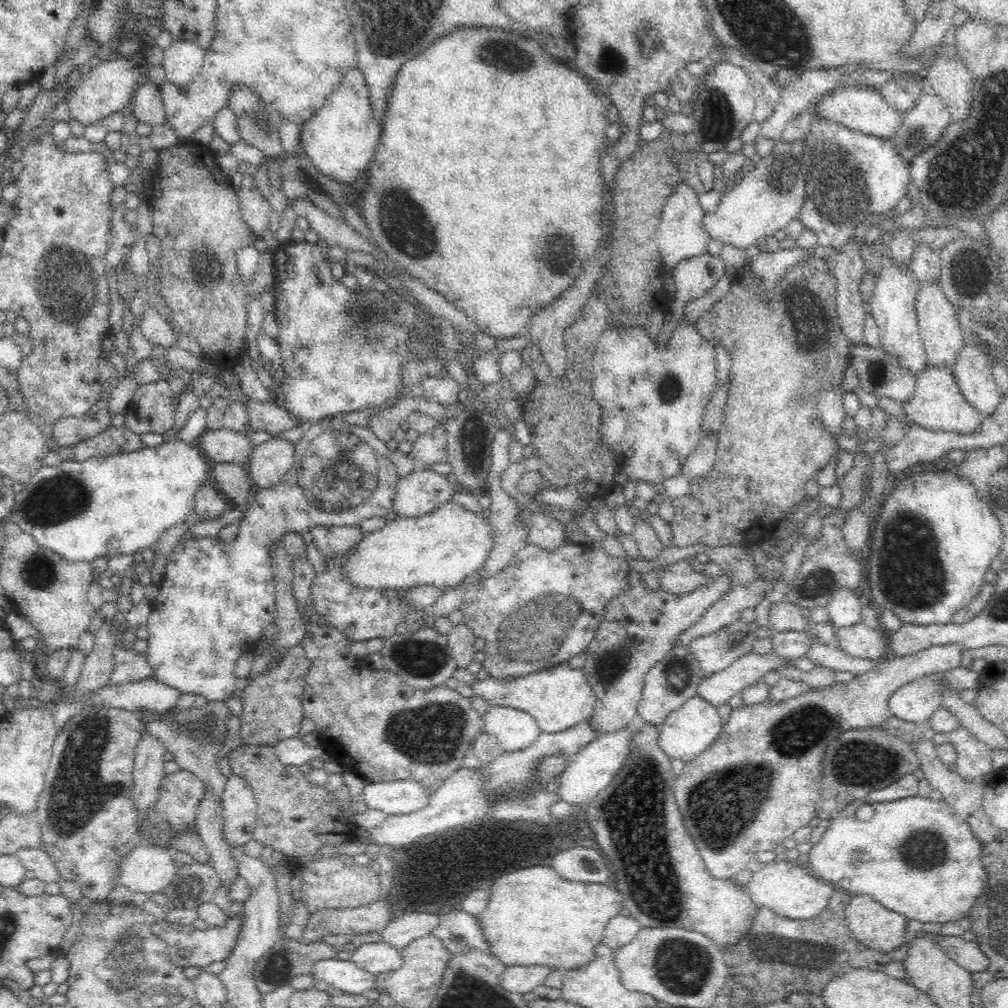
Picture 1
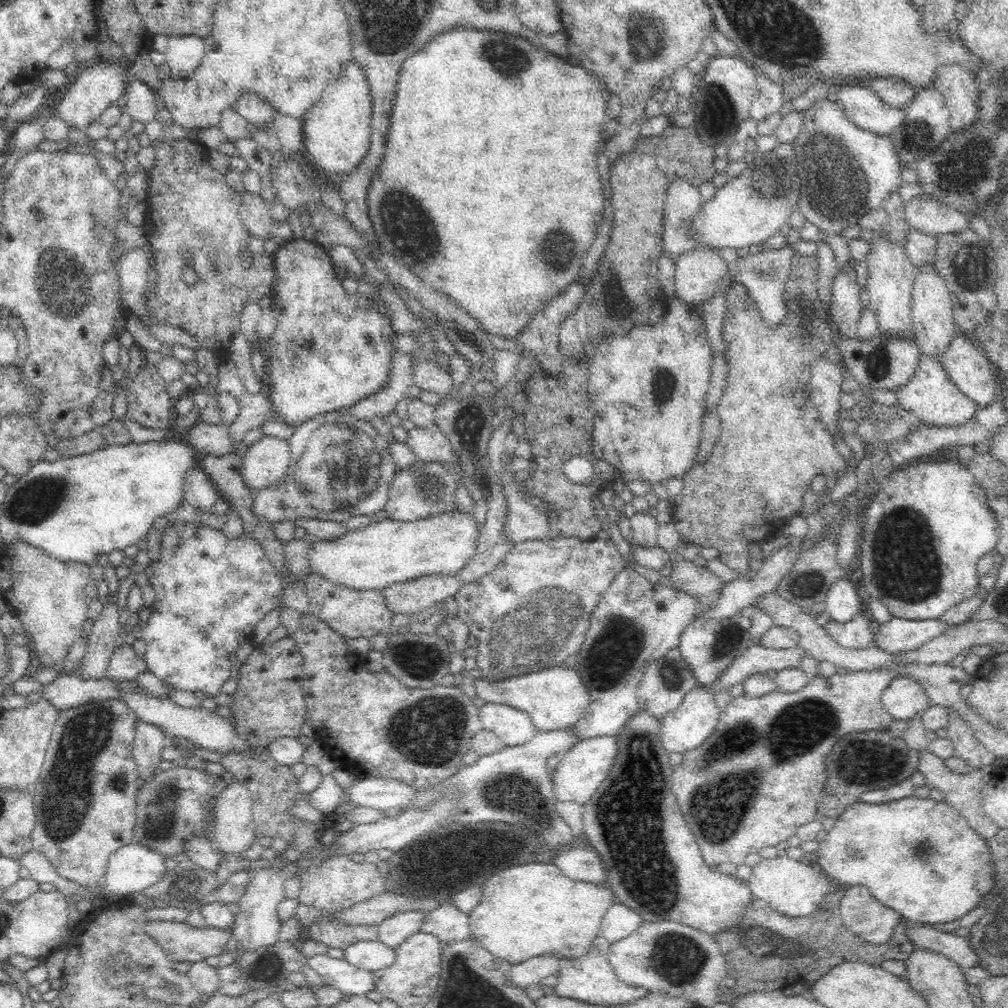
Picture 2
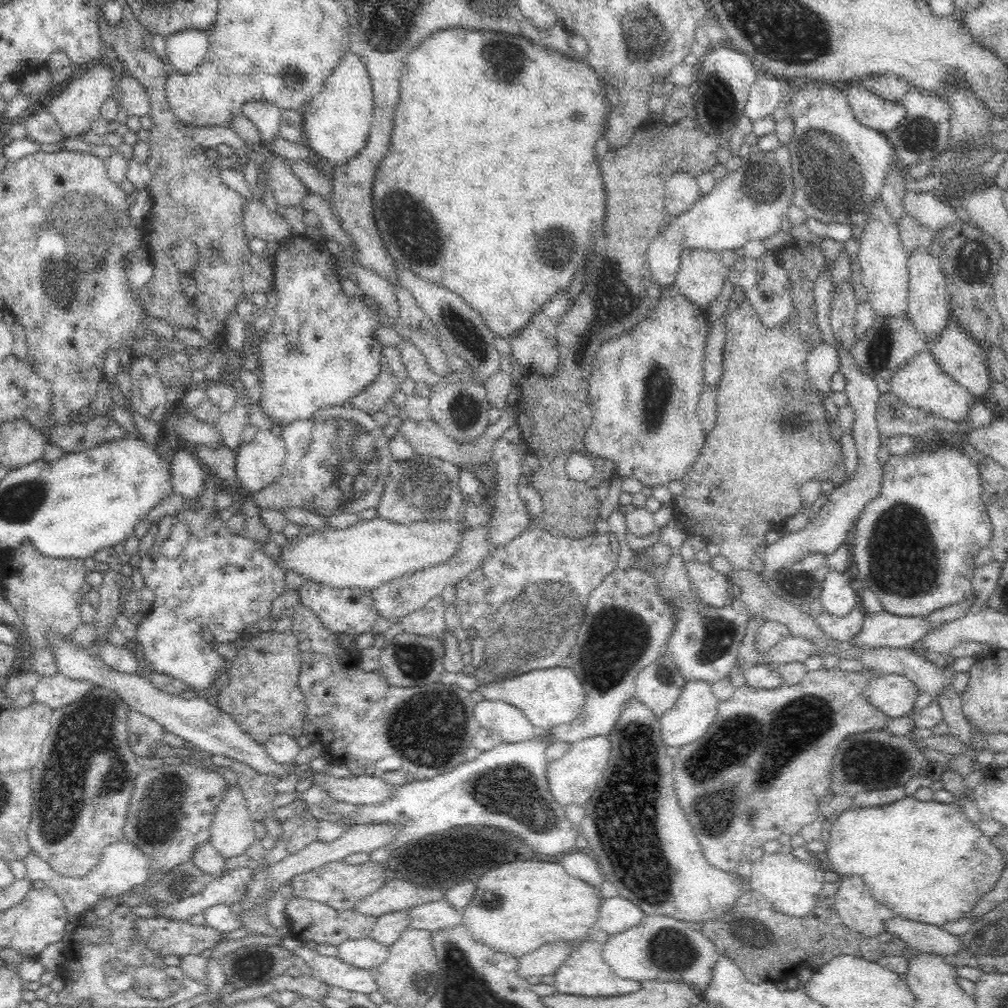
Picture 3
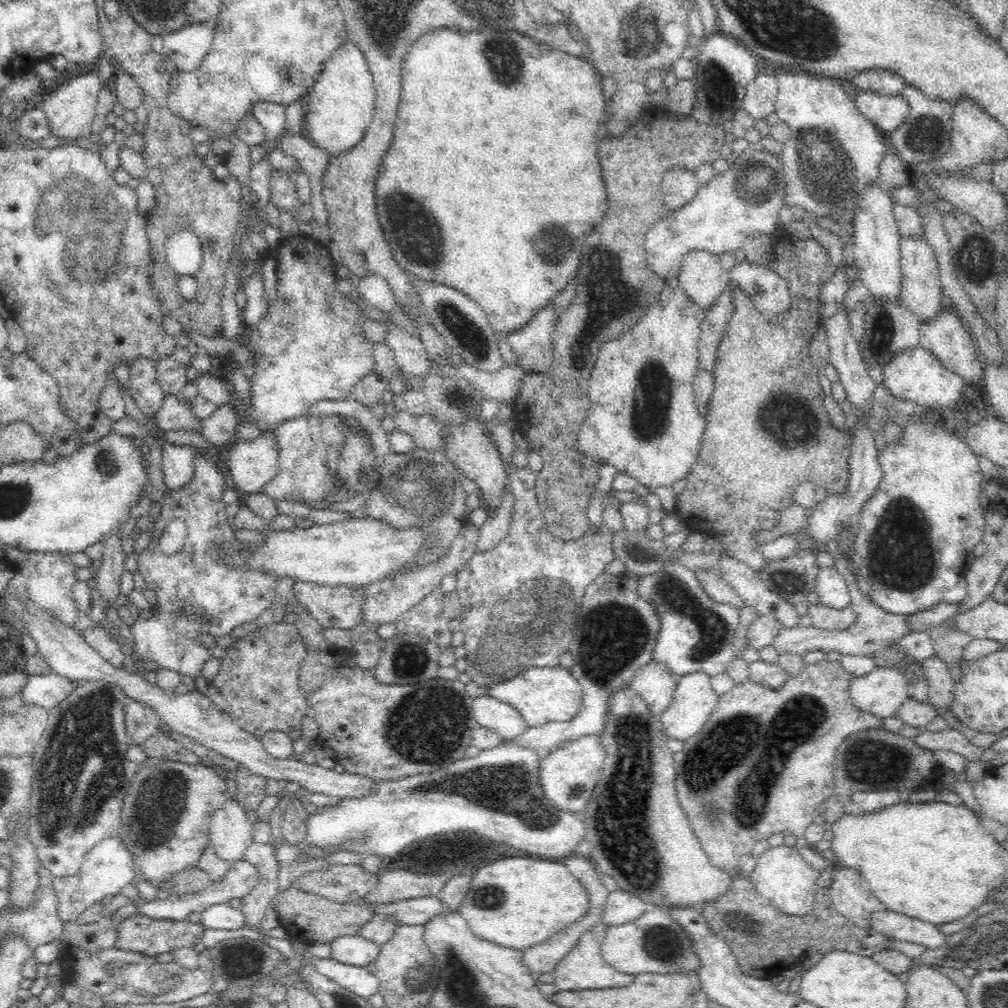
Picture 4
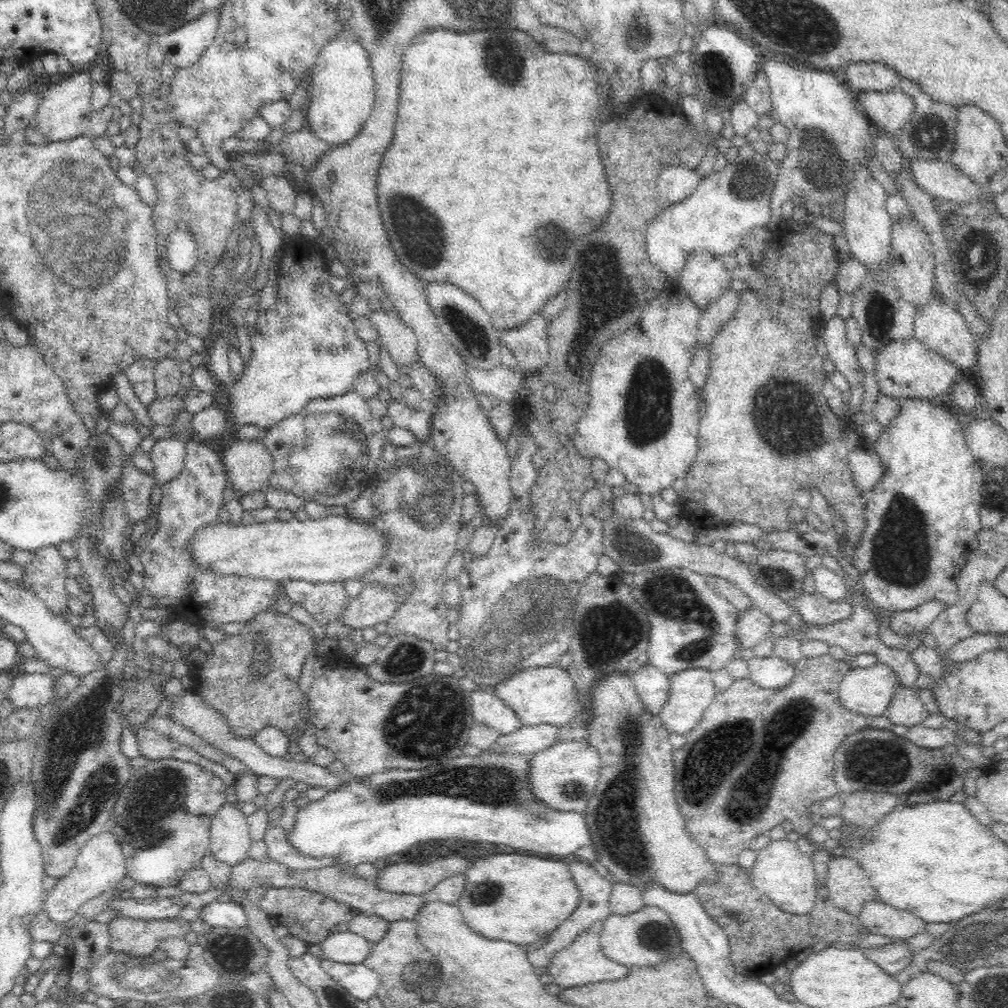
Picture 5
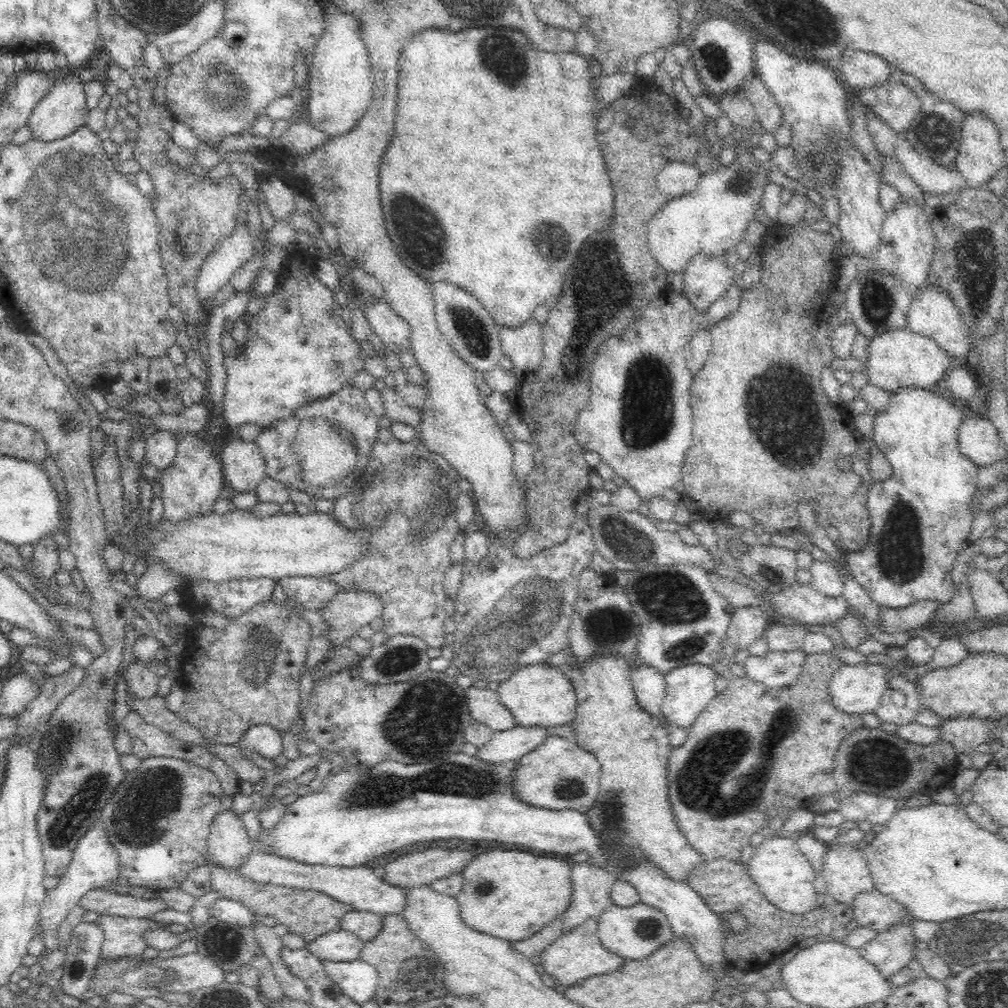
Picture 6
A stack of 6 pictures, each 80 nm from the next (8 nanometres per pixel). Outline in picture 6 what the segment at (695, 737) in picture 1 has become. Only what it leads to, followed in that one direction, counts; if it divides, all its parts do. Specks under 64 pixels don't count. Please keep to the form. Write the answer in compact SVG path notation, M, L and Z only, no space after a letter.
M700 664L682 665L665 674L666 694L661 706L661 718L665 724L678 728L690 728L704 709L716 698L715 671L712 667Z

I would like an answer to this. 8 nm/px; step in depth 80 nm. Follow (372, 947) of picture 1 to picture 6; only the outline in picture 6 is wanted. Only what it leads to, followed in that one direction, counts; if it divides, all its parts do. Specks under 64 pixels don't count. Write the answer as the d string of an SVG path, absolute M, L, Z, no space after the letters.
M338 929L307 943L307 949L322 961L342 962L358 960L365 944L355 934Z

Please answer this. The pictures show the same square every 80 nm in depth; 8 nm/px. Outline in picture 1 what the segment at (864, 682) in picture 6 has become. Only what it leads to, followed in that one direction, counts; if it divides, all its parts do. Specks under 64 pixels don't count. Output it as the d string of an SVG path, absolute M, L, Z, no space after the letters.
M934 673L922 678L917 678L916 680L910 681L908 684L902 686L889 698L889 711L892 716L898 716L906 722L914 722L919 726L925 726L926 723L932 720L935 712L938 709L944 709L943 706L943 692L948 689L948 691L954 691L958 697L962 695L965 688L955 688L955 686L949 686L943 676L940 673Z

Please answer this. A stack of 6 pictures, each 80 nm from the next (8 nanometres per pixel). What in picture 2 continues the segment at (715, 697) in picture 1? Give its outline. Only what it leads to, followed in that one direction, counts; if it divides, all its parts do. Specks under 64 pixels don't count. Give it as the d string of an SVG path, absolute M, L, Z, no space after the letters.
M752 644L748 650L735 658L726 670L722 670L712 684L708 684L708 686L699 684L699 686L708 689L715 700L718 693L722 691L730 693L732 687L742 685L752 675L766 674L770 670L778 672L784 669L798 668L800 658L806 655L803 649L804 647L776 650Z

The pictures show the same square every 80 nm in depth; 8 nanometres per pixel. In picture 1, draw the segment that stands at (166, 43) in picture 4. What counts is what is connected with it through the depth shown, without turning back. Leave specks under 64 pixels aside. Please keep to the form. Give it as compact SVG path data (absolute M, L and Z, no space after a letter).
M173 40L171 45L167 49L163 50L162 66L168 83L182 89L182 91L185 91L187 86L194 82L194 79L201 71L201 66L205 59L205 53L204 49L200 48L192 41Z

